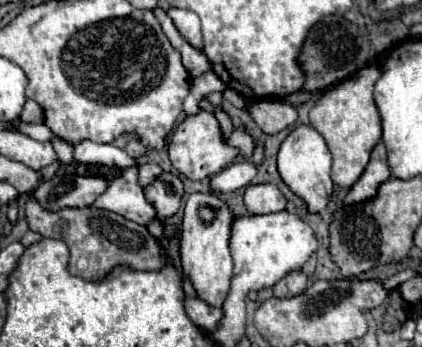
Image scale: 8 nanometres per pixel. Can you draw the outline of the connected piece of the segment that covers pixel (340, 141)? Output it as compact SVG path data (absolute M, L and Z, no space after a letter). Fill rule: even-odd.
M378 66L362 68L356 78L346 80L344 84L338 84L336 88L328 90L310 110L310 124L324 136L334 158L332 182L344 190L348 190L362 176L370 162L374 146L382 138L380 116L372 98L372 90L378 78L380 78Z

